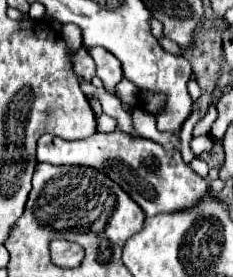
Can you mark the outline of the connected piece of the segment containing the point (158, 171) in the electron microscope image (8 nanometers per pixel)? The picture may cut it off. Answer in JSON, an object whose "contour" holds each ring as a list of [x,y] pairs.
{"contour":[[[120,129],[112,133],[98,131],[82,141],[66,141],[60,137],[42,135],[38,139],[38,161],[50,165],[84,165],[102,171],[114,183],[118,183],[148,217],[162,211],[192,207],[208,191],[206,179],[198,177],[188,165],[184,165],[176,147],[164,147],[156,141],[128,135]]]}

